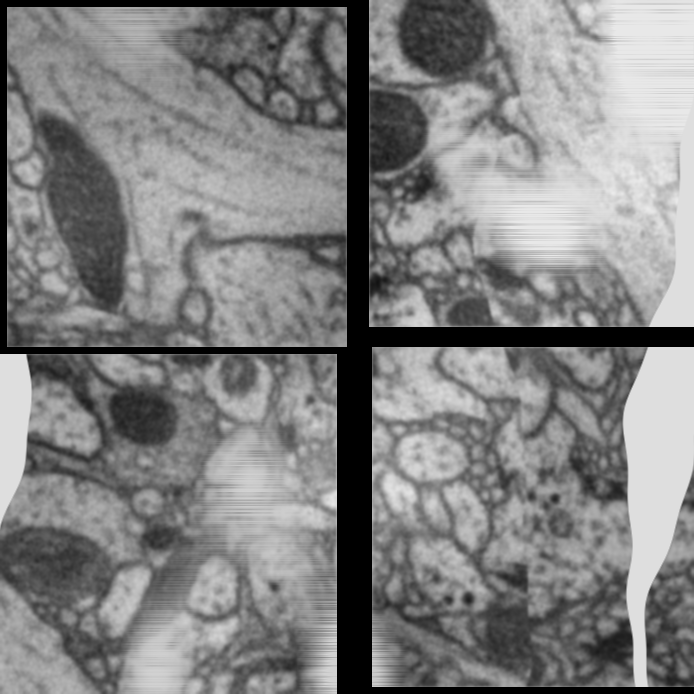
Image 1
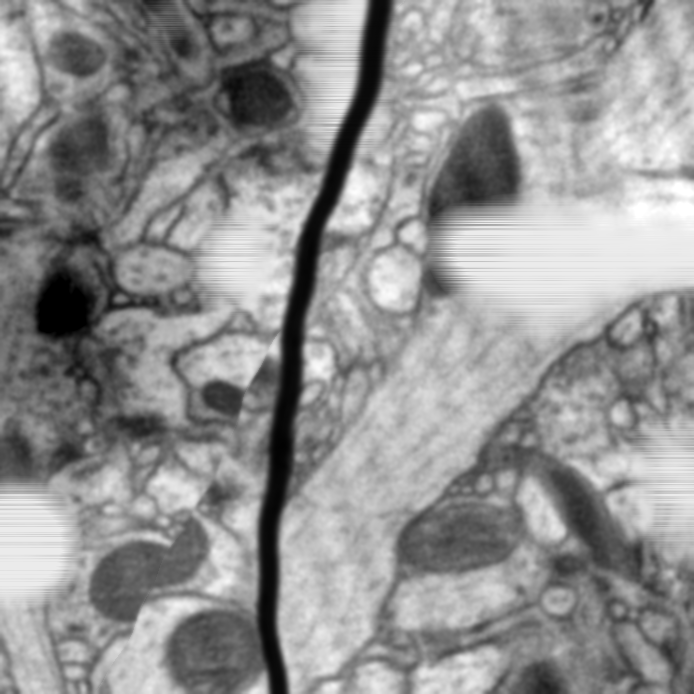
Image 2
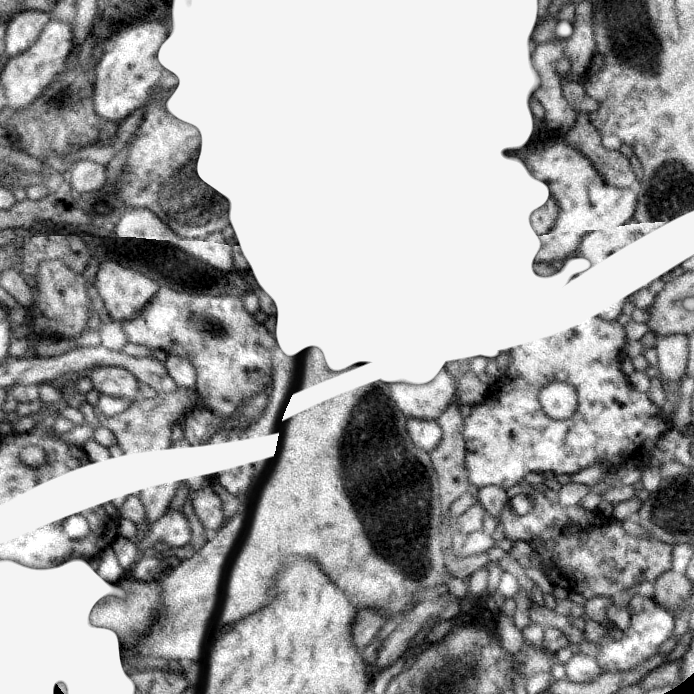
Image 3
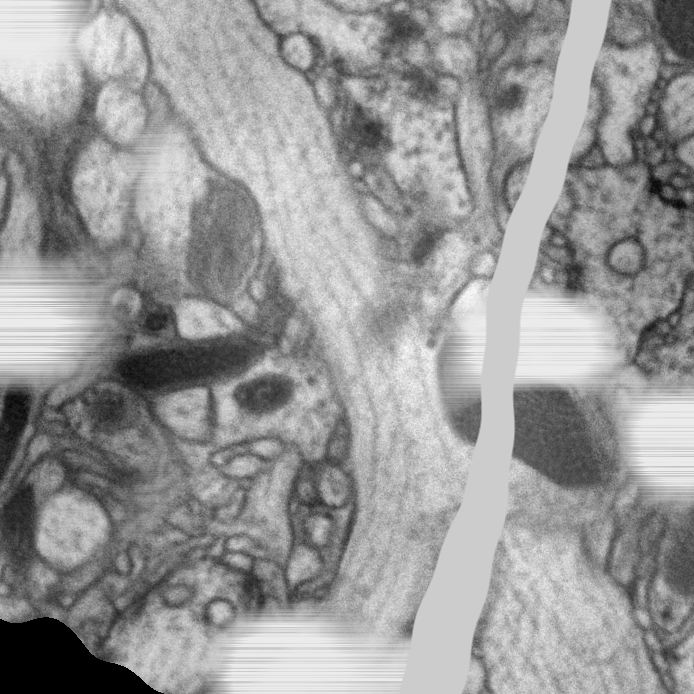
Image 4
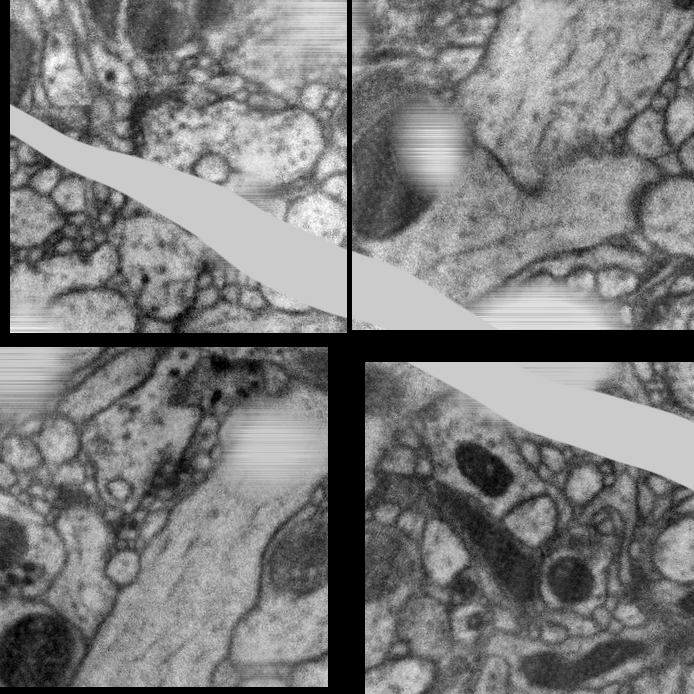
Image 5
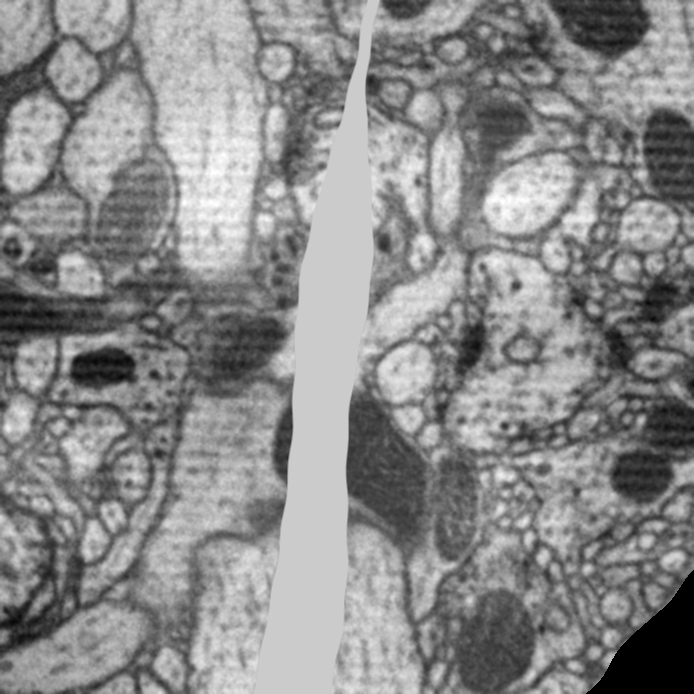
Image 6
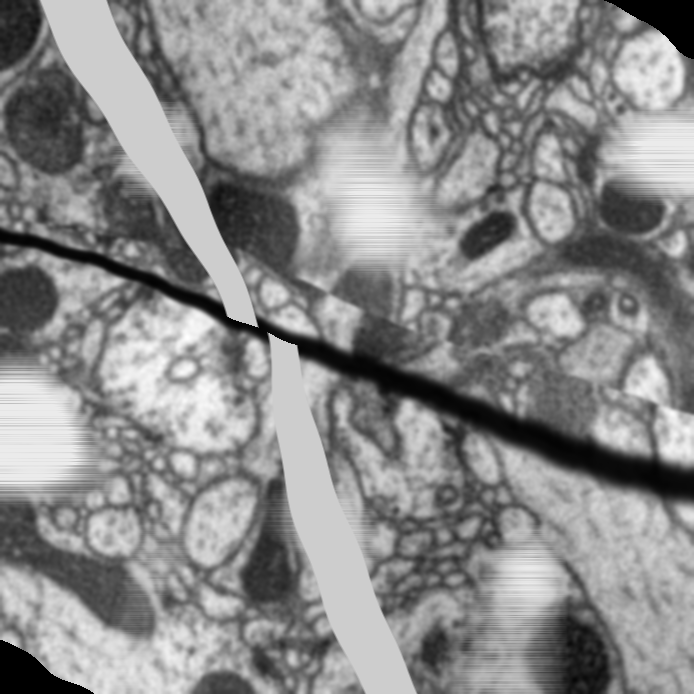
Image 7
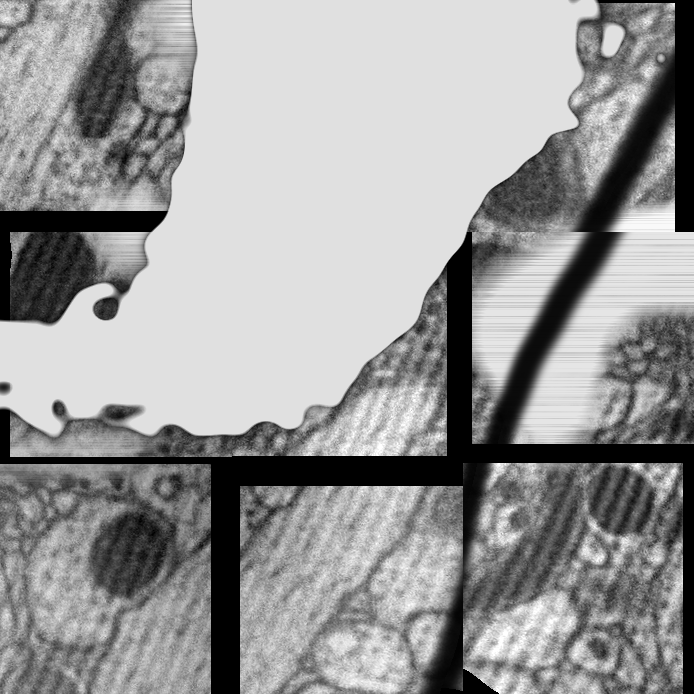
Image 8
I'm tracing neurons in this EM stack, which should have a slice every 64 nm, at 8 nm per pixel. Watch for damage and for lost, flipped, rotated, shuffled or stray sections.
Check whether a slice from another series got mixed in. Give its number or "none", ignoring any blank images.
none

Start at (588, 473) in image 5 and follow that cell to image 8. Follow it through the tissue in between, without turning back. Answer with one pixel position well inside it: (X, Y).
(650, 394)

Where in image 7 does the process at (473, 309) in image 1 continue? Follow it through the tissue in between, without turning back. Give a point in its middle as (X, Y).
(220, 516)

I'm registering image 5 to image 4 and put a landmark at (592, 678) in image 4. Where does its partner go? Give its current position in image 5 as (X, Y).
(595, 10)

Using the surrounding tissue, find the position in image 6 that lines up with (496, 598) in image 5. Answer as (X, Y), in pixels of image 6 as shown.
(11, 277)

